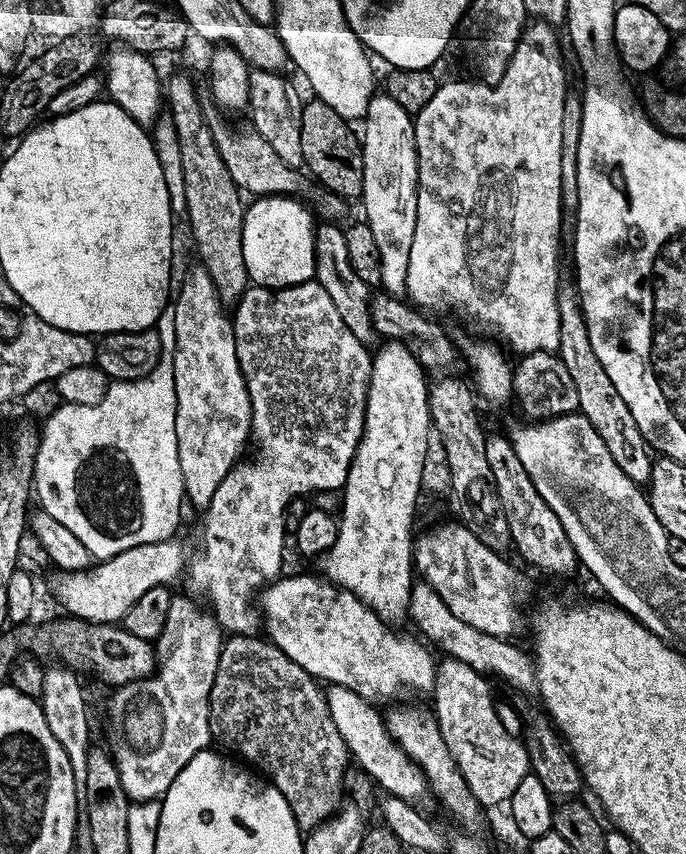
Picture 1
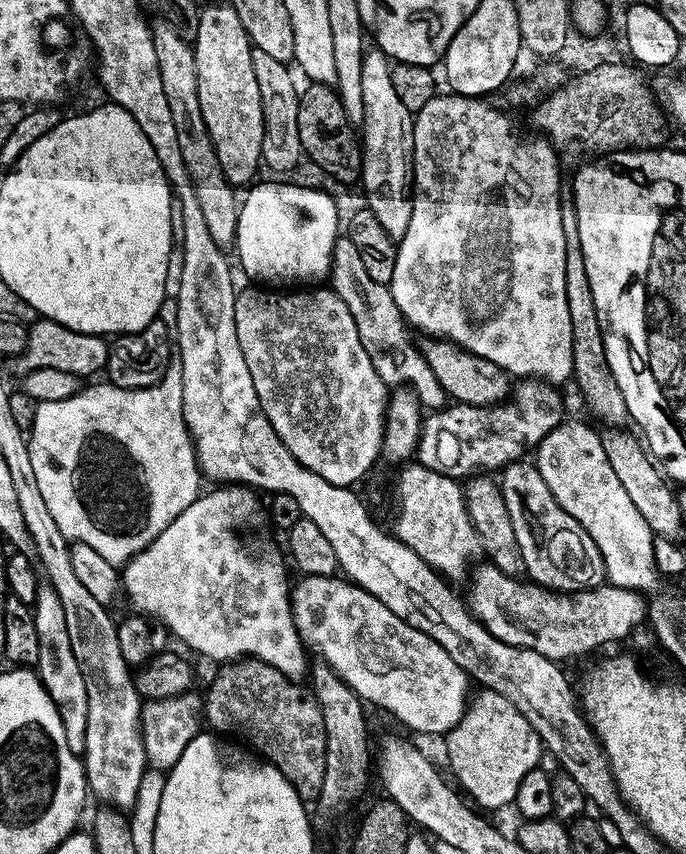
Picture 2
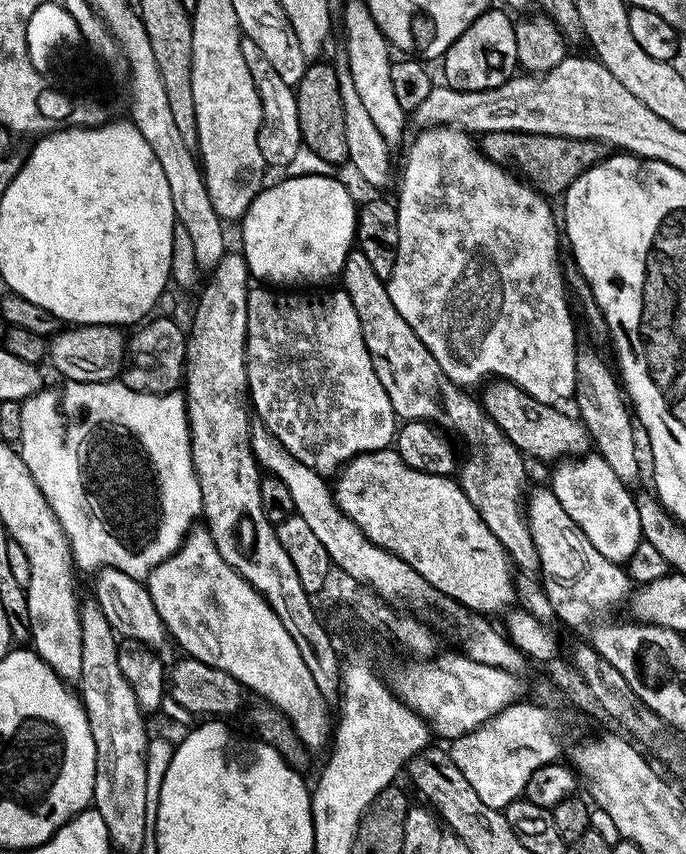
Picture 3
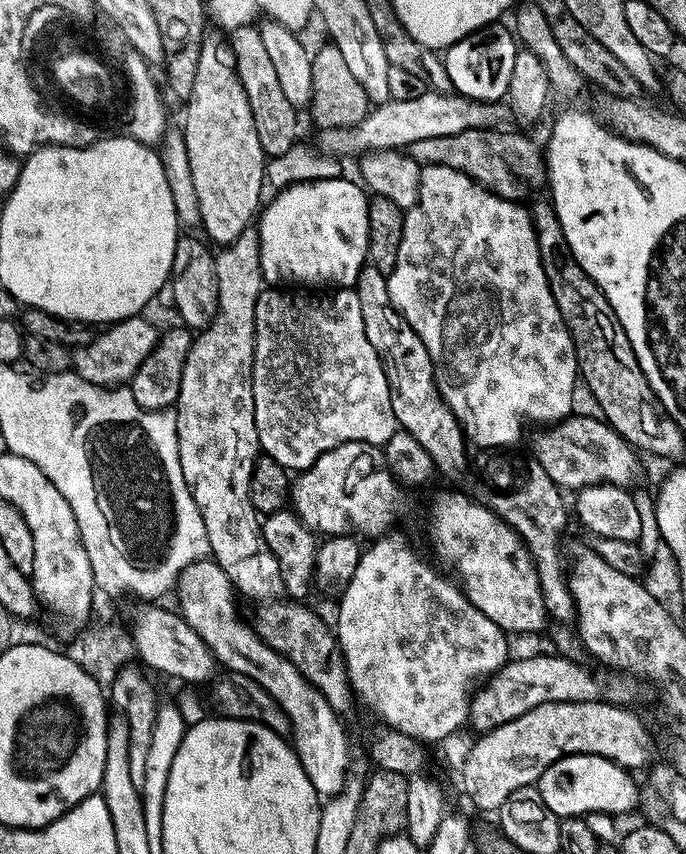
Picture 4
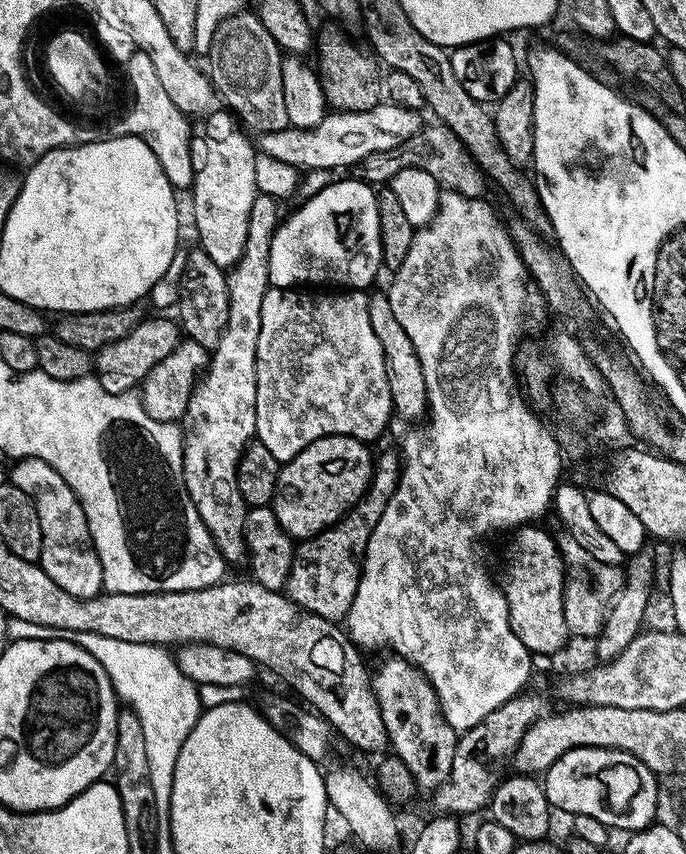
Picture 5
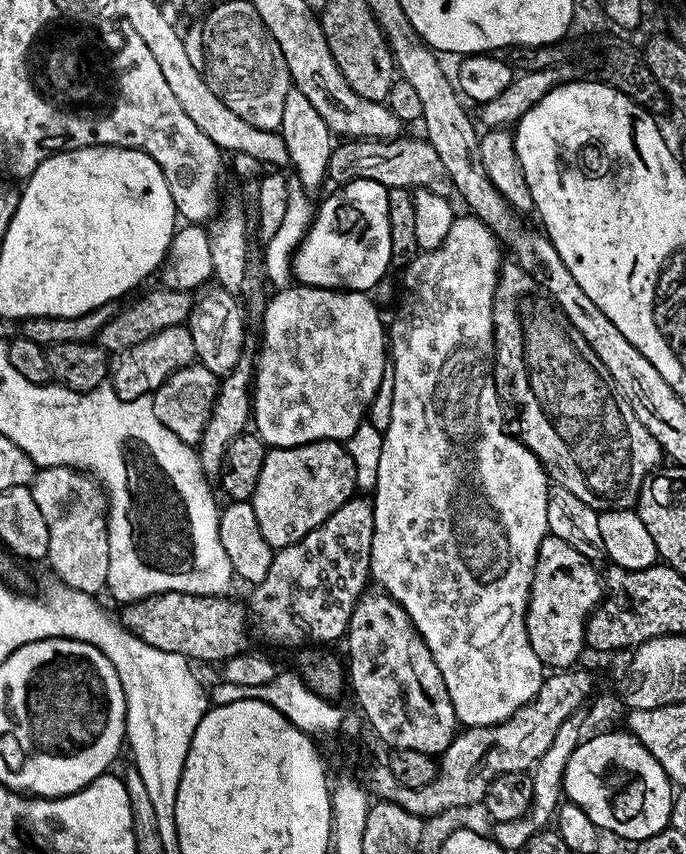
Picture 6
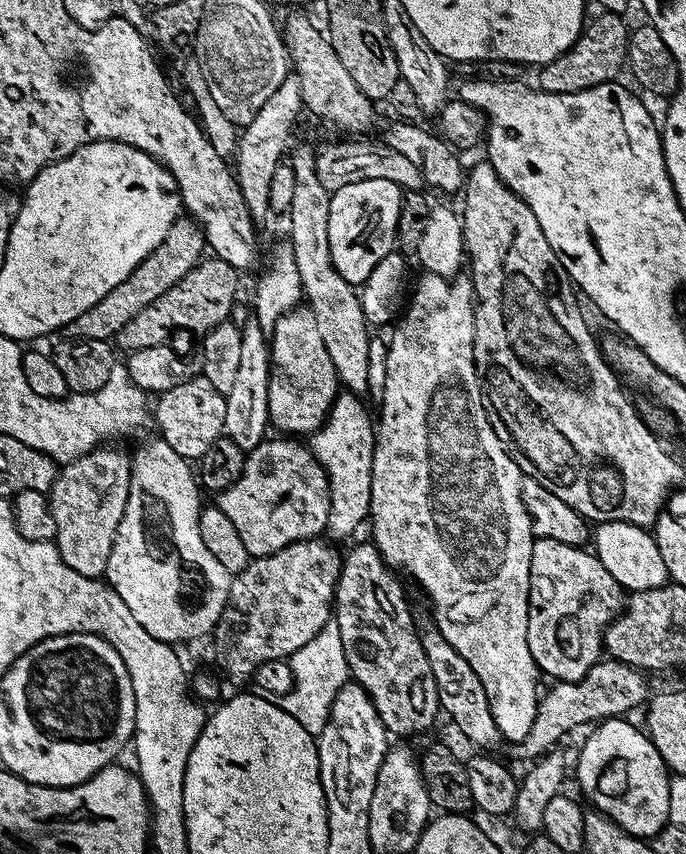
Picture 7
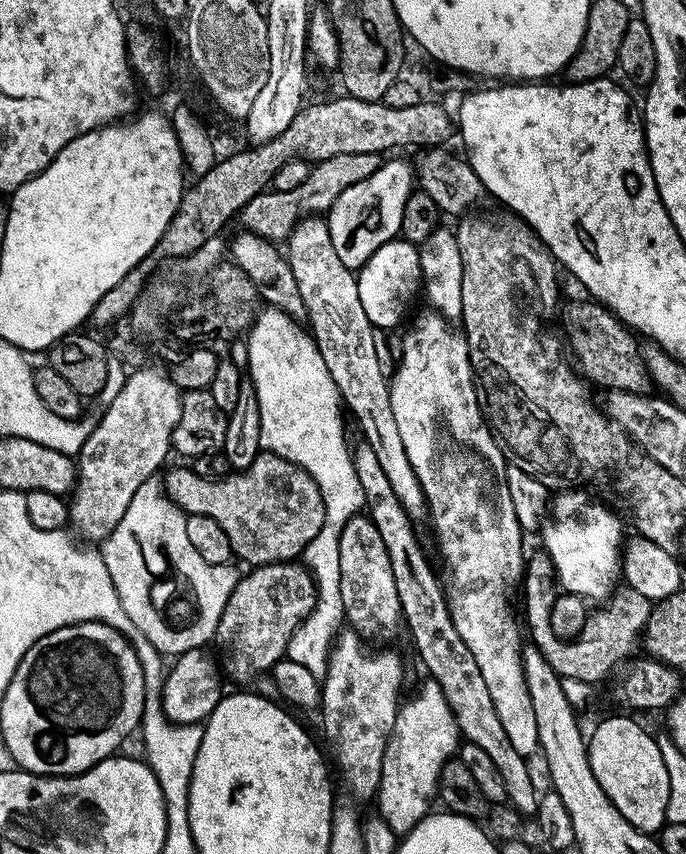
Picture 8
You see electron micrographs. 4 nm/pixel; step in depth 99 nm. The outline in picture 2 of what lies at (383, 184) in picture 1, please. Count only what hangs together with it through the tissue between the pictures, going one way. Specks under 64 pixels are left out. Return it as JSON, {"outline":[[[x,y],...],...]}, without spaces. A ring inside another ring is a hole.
{"outline":[[[368,50],[362,62],[362,185],[368,195],[366,207],[382,222],[386,234],[399,242],[410,224],[412,209],[412,151],[414,150],[414,113],[406,110],[390,82],[392,64],[379,50]]]}

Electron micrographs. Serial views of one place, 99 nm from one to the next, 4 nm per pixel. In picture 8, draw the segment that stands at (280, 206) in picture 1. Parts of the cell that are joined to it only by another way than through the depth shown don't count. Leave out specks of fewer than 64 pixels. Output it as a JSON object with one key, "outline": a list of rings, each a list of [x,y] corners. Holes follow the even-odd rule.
{"outline":[[[385,159],[370,178],[362,182],[354,182],[354,186],[346,186],[342,194],[333,202],[326,213],[330,242],[334,242],[334,250],[338,258],[342,258],[342,266],[359,270],[386,242],[400,236],[402,226],[402,210],[406,210],[406,198],[414,191],[414,168],[404,160]]]}

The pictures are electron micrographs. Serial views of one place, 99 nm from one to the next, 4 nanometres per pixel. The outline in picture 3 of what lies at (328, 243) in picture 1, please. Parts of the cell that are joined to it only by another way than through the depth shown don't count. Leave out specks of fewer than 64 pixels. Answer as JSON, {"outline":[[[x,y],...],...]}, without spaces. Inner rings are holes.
{"outline":[[[359,250],[349,254],[342,273],[343,280],[343,291],[348,293],[350,302],[354,302],[354,310],[358,310],[358,322],[362,326],[362,338],[366,342],[370,362],[397,417],[401,421],[427,420],[441,430],[457,432],[464,439],[468,453],[465,456],[463,453],[462,463],[458,468],[460,488],[466,498],[470,498],[474,510],[482,514],[482,522],[490,526],[494,538],[502,542],[513,565],[520,572],[539,577],[541,570],[538,546],[534,546],[526,511],[526,489],[529,484],[528,472],[524,469],[524,453],[518,451],[508,435],[486,415],[477,397],[475,400],[472,394],[458,384],[451,384],[446,374],[442,374],[442,366],[434,362],[434,354],[426,350],[406,318],[402,318],[398,310],[394,310],[387,283],[378,278],[378,274],[374,274],[366,254]]]}

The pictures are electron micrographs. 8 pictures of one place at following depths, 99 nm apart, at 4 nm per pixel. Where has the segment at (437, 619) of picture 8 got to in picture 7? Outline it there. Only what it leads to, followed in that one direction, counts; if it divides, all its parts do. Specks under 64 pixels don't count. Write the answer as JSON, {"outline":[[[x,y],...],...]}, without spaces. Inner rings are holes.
{"outline":[[[428,622],[425,628],[423,625],[420,641],[430,658],[430,666],[434,670],[436,685],[440,691],[441,709],[446,713],[446,716],[448,712],[449,718],[456,723],[457,730],[470,743],[480,747],[477,749],[492,750],[496,743],[501,743],[502,737],[494,722],[494,714],[490,710],[488,695],[478,674],[474,674],[470,662],[466,662],[466,658],[462,658],[462,654],[458,654],[458,650],[454,650],[454,646],[450,646],[450,642],[442,636],[435,623]]]}

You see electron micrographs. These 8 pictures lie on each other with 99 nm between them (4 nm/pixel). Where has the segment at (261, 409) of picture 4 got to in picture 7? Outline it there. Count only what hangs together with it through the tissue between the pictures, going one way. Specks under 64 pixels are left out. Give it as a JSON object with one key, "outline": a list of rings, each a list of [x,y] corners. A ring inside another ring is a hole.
{"outline":[[[297,306],[285,316],[280,317],[275,328],[270,332],[270,364],[272,377],[268,383],[268,418],[273,429],[281,428],[281,433],[291,434],[296,438],[304,438],[315,434],[324,427],[336,397],[341,391],[342,383],[336,374],[334,362],[323,344],[322,333],[315,314],[308,306]]]}

